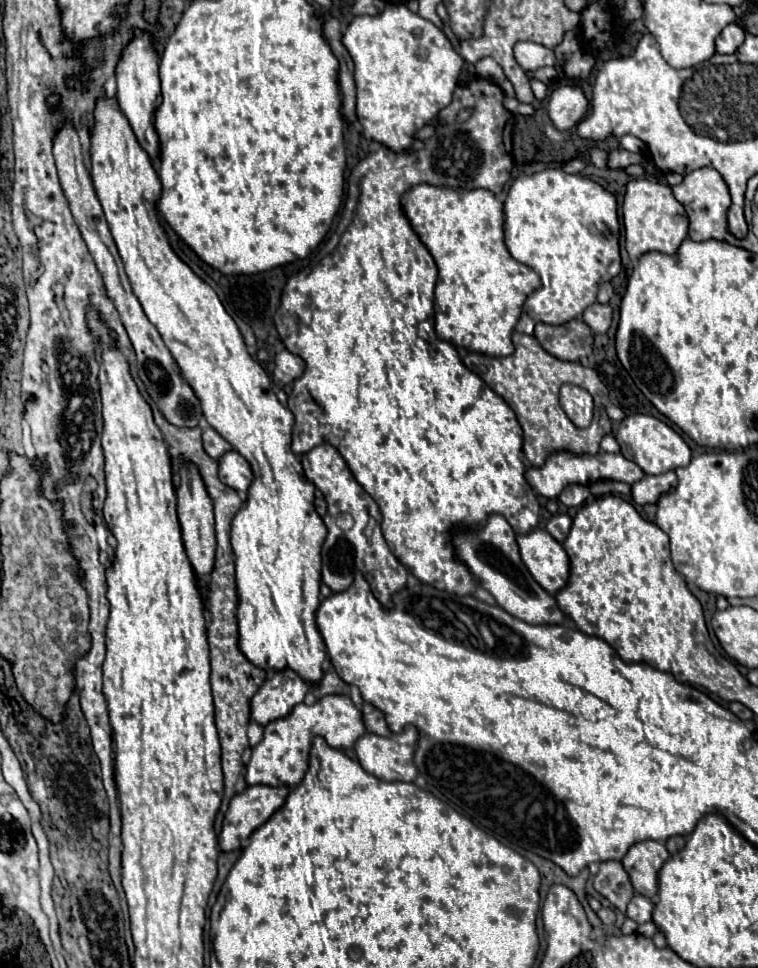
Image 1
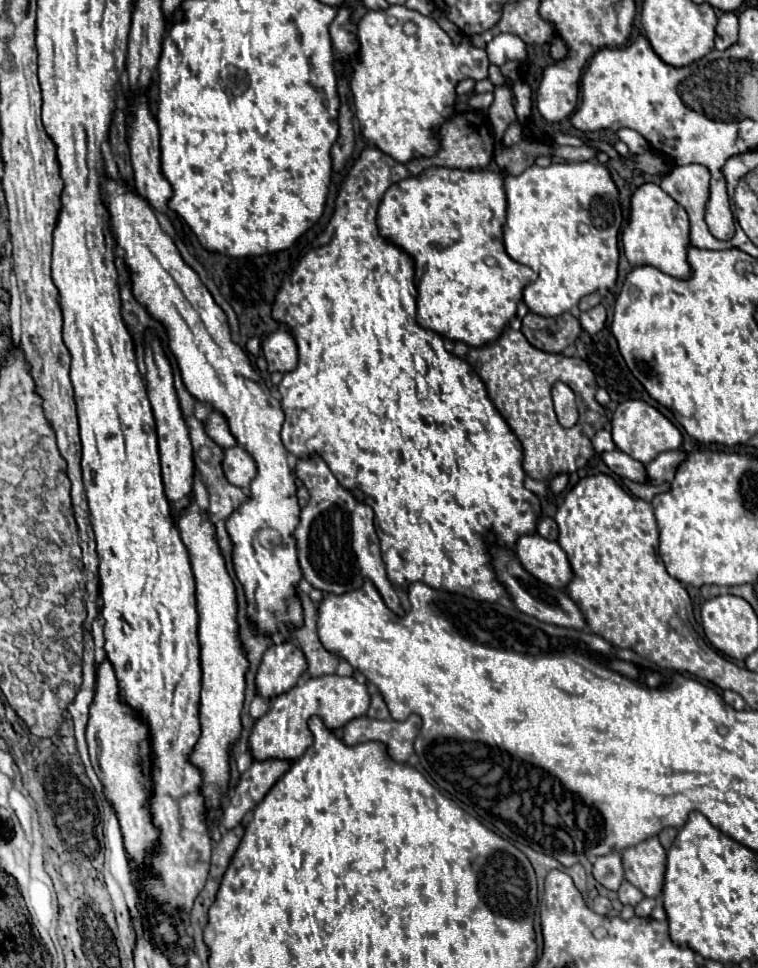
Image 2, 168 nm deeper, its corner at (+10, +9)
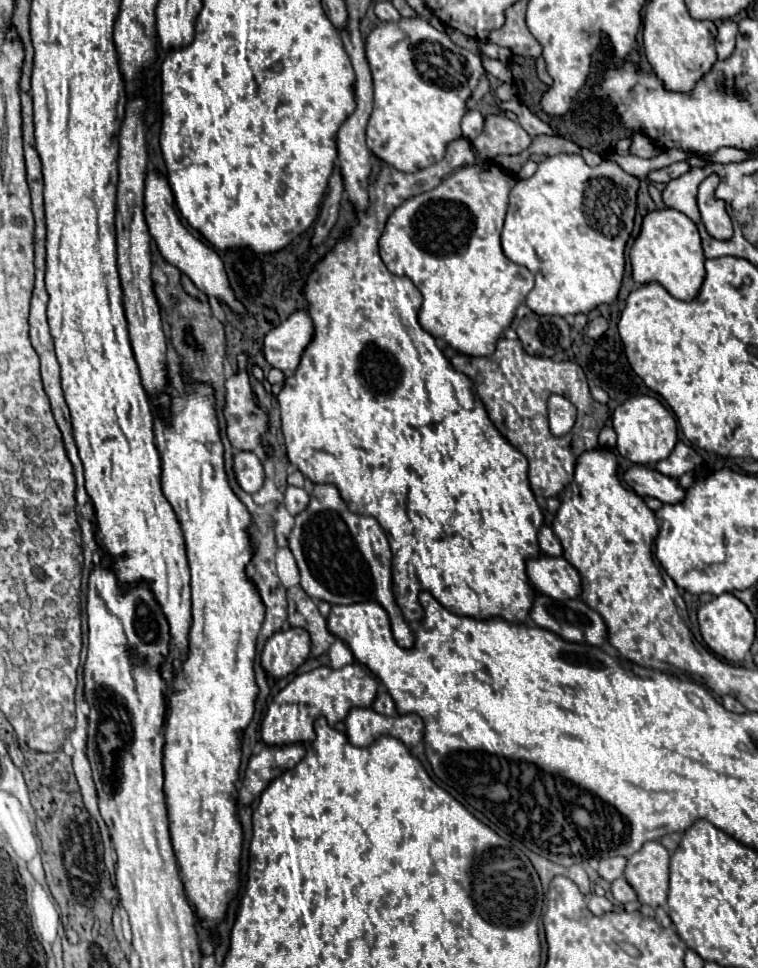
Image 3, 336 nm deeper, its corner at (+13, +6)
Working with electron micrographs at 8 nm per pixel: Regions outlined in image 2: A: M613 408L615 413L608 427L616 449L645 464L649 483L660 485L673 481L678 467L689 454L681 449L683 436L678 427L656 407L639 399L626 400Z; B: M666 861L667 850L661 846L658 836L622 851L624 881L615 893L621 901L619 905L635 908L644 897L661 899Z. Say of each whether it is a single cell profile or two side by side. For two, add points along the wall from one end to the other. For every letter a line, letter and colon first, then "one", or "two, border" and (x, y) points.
A: two, border (680, 449), (661, 452), (646, 466)
B: two, border (624, 880), (626, 879), (636, 886), (644, 896)

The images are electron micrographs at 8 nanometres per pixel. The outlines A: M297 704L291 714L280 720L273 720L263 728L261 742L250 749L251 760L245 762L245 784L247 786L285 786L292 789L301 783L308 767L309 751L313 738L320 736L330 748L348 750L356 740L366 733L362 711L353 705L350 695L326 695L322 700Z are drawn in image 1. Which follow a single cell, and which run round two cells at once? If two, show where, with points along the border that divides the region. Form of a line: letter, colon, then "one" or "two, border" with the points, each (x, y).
A: one

